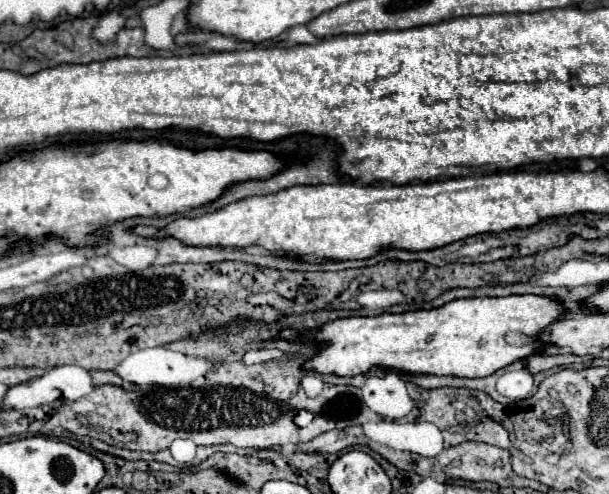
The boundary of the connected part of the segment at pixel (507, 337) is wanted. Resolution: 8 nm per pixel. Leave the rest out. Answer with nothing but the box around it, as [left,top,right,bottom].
[304,294,566,378]

